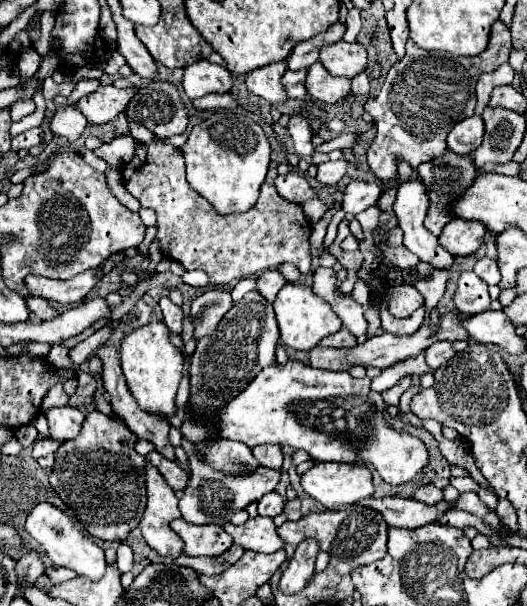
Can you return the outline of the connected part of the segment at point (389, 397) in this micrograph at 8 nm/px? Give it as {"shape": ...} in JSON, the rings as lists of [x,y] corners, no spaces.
{"shape":[[[406,375],[406,377],[400,379],[392,389],[388,389],[388,391],[382,393],[384,403],[386,403],[386,405],[394,405],[394,407],[398,407],[398,405],[400,405],[400,395],[402,395],[410,385],[412,385],[412,377]]]}

